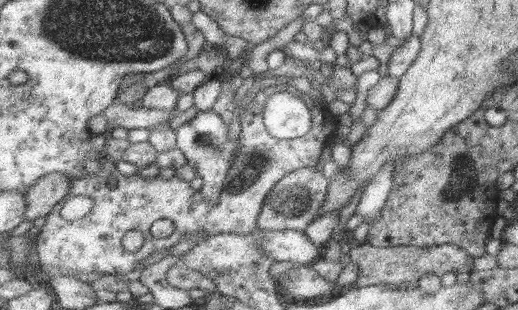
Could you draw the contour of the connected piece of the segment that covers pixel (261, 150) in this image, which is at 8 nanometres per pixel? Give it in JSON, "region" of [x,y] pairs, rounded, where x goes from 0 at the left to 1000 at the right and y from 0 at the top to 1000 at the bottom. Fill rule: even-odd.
{"region":[[[539,268],[500,290],[488,313],[488,323],[479,335],[479,345],[463,381],[463,397],[456,410],[465,477],[454,506],[454,529],[448,535],[446,555],[438,565],[438,577],[431,590],[431,619],[423,642],[423,658],[409,661],[398,648],[392,623],[378,610],[371,610],[365,584],[336,565],[326,577],[311,577],[307,571],[274,571],[263,565],[239,565],[230,545],[220,542],[201,548],[193,539],[185,568],[166,561],[158,577],[147,584],[135,606],[129,639],[147,635],[147,629],[172,629],[183,639],[181,674],[158,706],[151,713],[131,713],[118,690],[120,655],[108,658],[108,668],[77,716],[77,752],[73,761],[71,816],[77,855],[83,877],[97,881],[104,900],[110,894],[143,894],[133,890],[129,877],[141,881],[189,881],[189,884],[224,884],[239,887],[266,865],[268,848],[290,829],[292,823],[319,819],[322,810],[340,794],[355,768],[405,768],[429,752],[454,755],[459,761],[475,761],[490,752],[498,729],[500,694],[504,690],[514,632],[523,619],[523,610],[542,581],[548,577],[560,555],[571,548],[622,532],[622,513],[627,477],[633,471],[633,455],[647,435],[656,377],[639,361],[625,335],[614,335],[604,323],[598,300],[571,297],[589,329],[600,345],[604,365],[602,416],[587,439],[564,452],[529,445],[517,423],[510,384],[510,348],[525,306],[533,297],[546,294],[550,277]],[[222,571],[226,594],[218,610],[208,597],[208,577]],[[297,713],[330,713],[338,723],[336,745],[319,758],[311,771],[293,765],[290,732]],[[266,742],[276,748],[280,781],[274,800],[261,816],[249,816],[236,790],[236,771],[247,745]]]}

